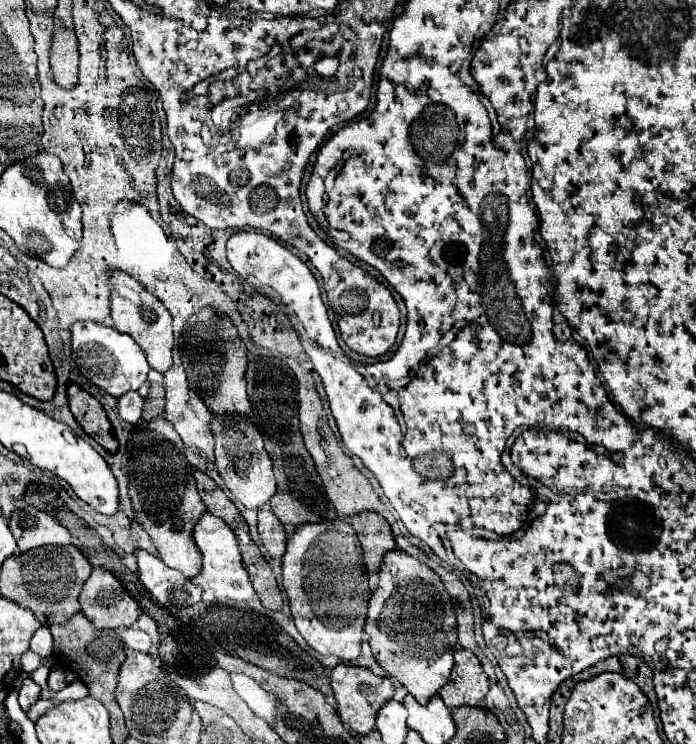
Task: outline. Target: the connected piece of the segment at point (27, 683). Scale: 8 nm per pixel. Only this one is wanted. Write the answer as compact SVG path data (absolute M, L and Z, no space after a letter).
M26 678L26 680L22 682L20 698L18 698L22 710L28 710L28 708L38 700L38 696L40 696L40 686L38 686L36 682L32 682L30 678Z

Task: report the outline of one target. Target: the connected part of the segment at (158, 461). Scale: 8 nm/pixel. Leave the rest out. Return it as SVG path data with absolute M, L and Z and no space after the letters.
M164 418L140 422L128 440L130 454L130 498L142 528L150 534L160 552L160 560L186 578L194 578L202 568L200 550L192 540L196 520L206 512L204 502L196 490L192 466L182 454L182 440L174 426Z

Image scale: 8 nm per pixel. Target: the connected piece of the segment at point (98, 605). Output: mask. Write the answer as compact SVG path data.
M94 568L78 600L82 606L82 614L98 630L132 626L140 616L140 608L134 598L122 588L114 574L104 568Z

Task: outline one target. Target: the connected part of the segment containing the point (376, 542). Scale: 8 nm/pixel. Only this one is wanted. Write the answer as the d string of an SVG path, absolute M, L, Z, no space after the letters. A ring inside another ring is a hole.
M364 510L350 516L350 524L358 534L360 546L364 550L364 566L370 578L370 590L374 590L378 586L378 566L384 552L396 548L390 524L378 512L372 510Z

